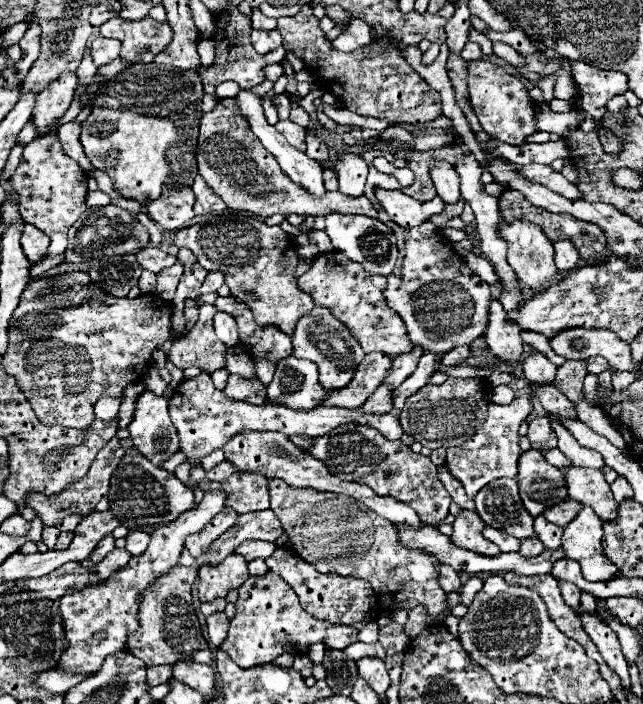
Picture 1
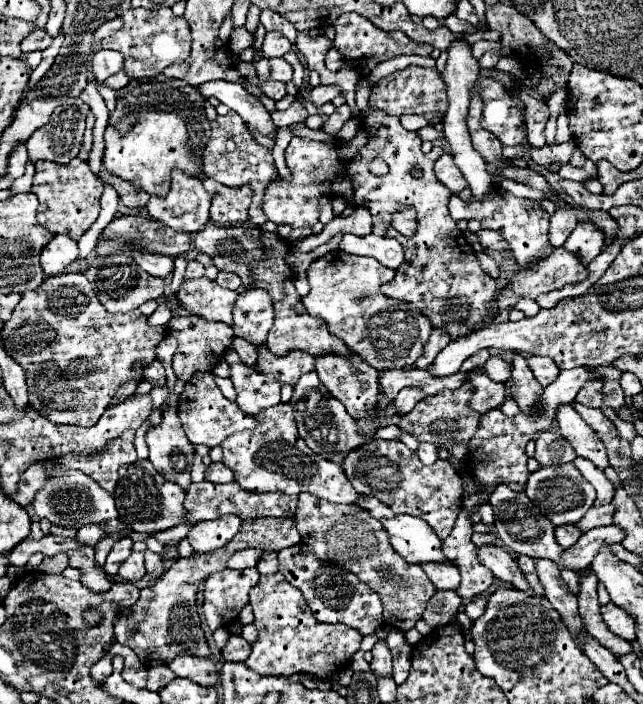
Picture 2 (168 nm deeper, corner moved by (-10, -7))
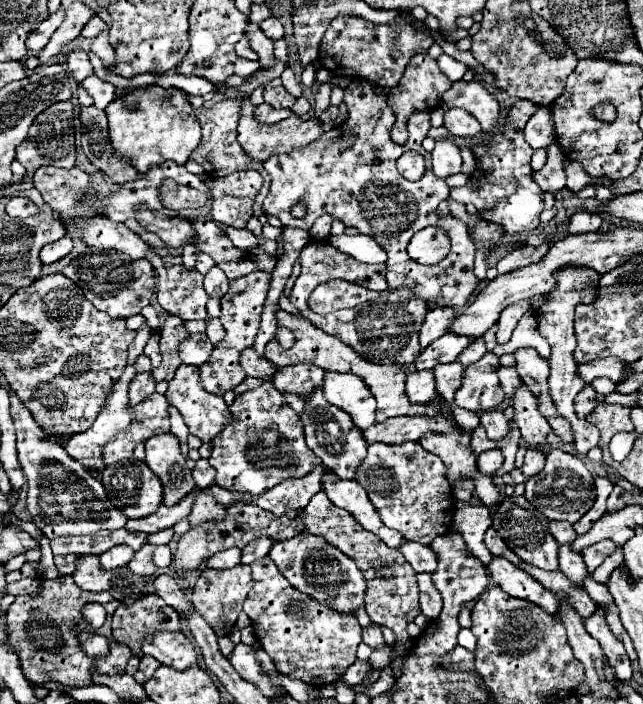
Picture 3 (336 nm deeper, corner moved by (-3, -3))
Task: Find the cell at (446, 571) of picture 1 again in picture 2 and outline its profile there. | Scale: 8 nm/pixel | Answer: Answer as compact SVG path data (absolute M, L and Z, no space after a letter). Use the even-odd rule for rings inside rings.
M427 563L427 567L423 567L423 571L431 579L431 583L443 591L445 589L455 591L461 583L459 569L455 565L449 565L449 563Z

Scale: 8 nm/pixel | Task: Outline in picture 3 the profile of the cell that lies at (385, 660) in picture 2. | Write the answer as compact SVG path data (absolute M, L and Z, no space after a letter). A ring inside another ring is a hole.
M370 623L368 627L362 629L362 639L364 639L364 643L370 645L372 649L378 649L378 647L386 645L386 643L384 643L384 637L382 637L382 629L380 629L380 625L376 625L376 623Z

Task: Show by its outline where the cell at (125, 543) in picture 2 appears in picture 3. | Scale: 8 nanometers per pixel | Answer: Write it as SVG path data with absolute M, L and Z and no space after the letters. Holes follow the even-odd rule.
M112 547L104 555L100 555L100 563L104 569L116 569L116 567L126 567L134 559L134 551L130 547Z

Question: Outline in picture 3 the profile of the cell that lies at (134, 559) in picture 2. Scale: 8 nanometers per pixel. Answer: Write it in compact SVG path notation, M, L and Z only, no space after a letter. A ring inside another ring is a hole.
M146 543L138 553L136 559L132 559L132 563L128 563L128 569L136 575L144 575L144 577L152 577L152 571L156 571L158 567L154 565L154 549L156 545Z

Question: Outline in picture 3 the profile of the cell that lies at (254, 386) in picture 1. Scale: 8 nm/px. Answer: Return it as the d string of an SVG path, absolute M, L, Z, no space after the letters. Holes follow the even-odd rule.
M254 271L250 275L244 275L236 281L230 281L228 293L220 299L220 305L222 305L220 321L226 329L226 337L222 339L222 343L218 343L214 347L208 363L198 367L202 387L206 391L210 391L212 395L224 395L226 391L234 389L236 385L240 385L246 379L246 373L240 367L240 353L248 347L254 347L254 339L258 335L258 329L260 329L262 307L266 301L266 293L270 289L270 279L272 279L272 275L264 273L264 271Z

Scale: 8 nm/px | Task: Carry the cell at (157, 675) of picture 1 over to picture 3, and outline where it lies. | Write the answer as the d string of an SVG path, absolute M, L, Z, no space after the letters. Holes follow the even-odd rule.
M142 655L142 657L140 657L140 667L138 667L134 679L142 685L142 683L146 683L146 681L150 679L150 675L154 675L154 671L156 671L158 667L160 667L160 663L156 663L156 659Z

